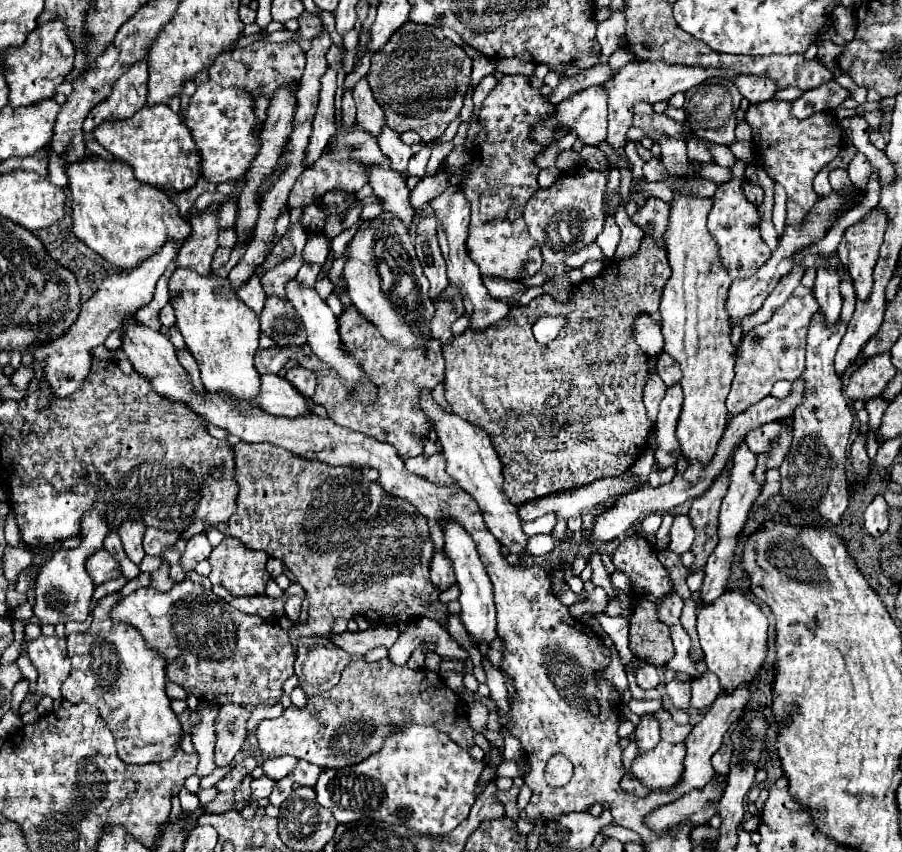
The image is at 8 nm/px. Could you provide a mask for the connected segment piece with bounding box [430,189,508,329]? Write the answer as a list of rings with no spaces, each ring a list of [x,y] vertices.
[[[446,189],[440,197],[432,199],[430,205],[434,207],[436,219],[440,219],[440,249],[442,255],[446,259],[446,267],[448,267],[448,279],[458,287],[458,291],[464,297],[464,305],[466,305],[466,313],[472,315],[472,327],[474,329],[484,329],[500,319],[504,319],[504,315],[508,313],[508,305],[502,301],[496,301],[488,295],[484,283],[482,283],[482,275],[480,269],[476,267],[476,263],[470,259],[468,251],[466,251],[466,239],[468,239],[468,225],[470,225],[470,201],[466,199],[466,193],[462,189]]]

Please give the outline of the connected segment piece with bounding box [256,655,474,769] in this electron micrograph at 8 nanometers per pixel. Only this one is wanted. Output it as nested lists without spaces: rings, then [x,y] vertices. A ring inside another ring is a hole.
[[[352,655],[336,687],[324,693],[312,695],[304,707],[290,705],[278,719],[260,721],[256,729],[256,737],[258,737],[258,747],[264,761],[280,755],[292,755],[296,759],[306,759],[322,769],[344,769],[378,753],[388,733],[394,731],[392,727],[404,727],[408,723],[434,725],[438,731],[444,731],[448,737],[452,737],[456,745],[460,745],[462,749],[470,749],[474,745],[474,731],[468,725],[466,713],[468,713],[468,705],[464,705],[460,695],[456,695],[452,689],[446,687],[444,679],[438,673],[422,671],[422,669],[414,671],[408,665],[398,667],[390,659],[368,663],[362,655]]]

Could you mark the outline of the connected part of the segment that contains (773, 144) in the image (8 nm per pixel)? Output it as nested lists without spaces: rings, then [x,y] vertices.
[[[772,99],[768,103],[750,105],[746,111],[746,123],[750,125],[752,133],[758,135],[756,155],[766,165],[766,173],[788,193],[786,225],[798,227],[798,223],[802,223],[804,215],[808,213],[808,207],[812,207],[812,203],[816,203],[818,199],[812,189],[814,177],[840,153],[842,129],[830,113],[820,111],[800,121],[792,115],[784,115],[784,105],[790,103]]]

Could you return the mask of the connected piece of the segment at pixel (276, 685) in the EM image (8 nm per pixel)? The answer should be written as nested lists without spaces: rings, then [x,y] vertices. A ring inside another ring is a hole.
[[[190,579],[178,583],[172,591],[162,593],[154,587],[142,587],[132,595],[118,601],[112,611],[112,617],[122,623],[130,623],[144,635],[146,643],[160,651],[168,659],[168,679],[182,685],[186,693],[196,695],[200,701],[210,701],[216,705],[222,703],[246,703],[246,705],[264,705],[270,699],[280,701],[284,681],[294,673],[294,651],[290,645],[288,631],[284,631],[276,617],[264,619],[260,615],[248,615],[230,607],[224,599],[216,597],[212,591],[204,589]]]

